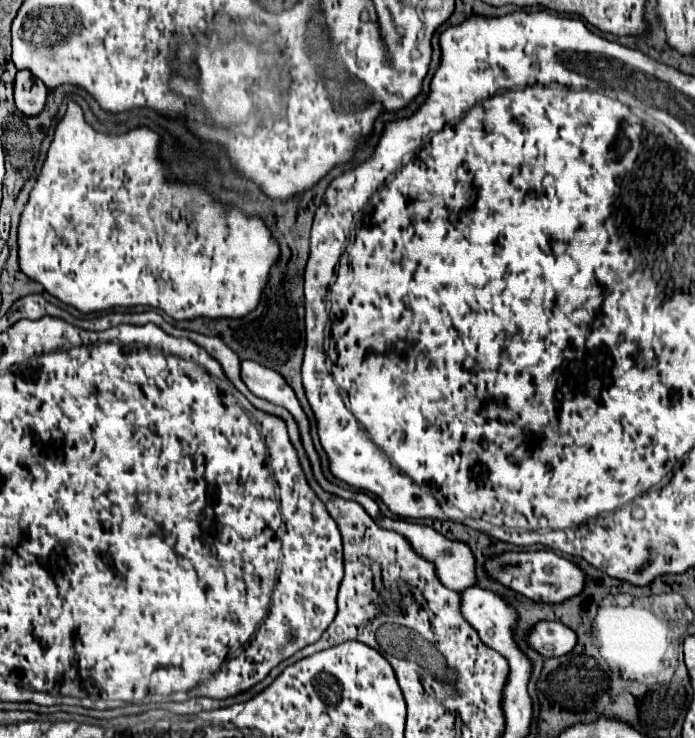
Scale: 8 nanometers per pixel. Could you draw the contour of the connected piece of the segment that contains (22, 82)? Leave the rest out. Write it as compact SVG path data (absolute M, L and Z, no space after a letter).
M18 71L14 81L14 99L16 107L24 115L38 115L44 109L48 89L42 85L40 79L32 77L28 71Z

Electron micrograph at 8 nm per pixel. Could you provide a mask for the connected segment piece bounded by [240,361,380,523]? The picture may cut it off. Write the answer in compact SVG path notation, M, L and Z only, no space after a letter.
M244 361L242 363L242 371L240 371L240 375L242 375L242 381L246 383L246 387L256 395L256 397L260 397L260 399L264 399L264 401L268 401L268 403L274 403L274 405L280 405L280 407L284 407L284 409L288 409L290 413L292 413L292 417L296 419L296 423L298 423L298 431L300 431L300 439L302 439L302 445L304 445L304 451L306 451L306 455L308 455L308 459L310 459L310 465L312 465L312 473L314 473L314 479L318 481L318 485L324 489L324 491L328 491L328 493L334 493L334 495L338 495L338 497L342 497L342 499L350 499L350 501L356 501L356 503L360 503L362 507L364 507L364 511L376 521L376 523L380 523L380 509L378 509L378 503L370 497L370 495L366 495L366 493L360 493L360 491L346 491L346 489L342 489L342 487L338 487L338 485L332 485L324 475L322 475L322 469L320 469L320 459L318 459L318 453L316 453L316 449L314 449L314 445L312 445L312 439L310 439L310 433L308 433L308 419L306 419L306 415L304 415L304 411L302 411L302 407L300 407L300 403L298 403L298 399L296 399L296 395L294 395L294 391L292 391L292 387L284 381L284 377L280 375L280 373L276 373L276 371L272 371L272 369L264 369L260 363L256 363L256 361Z

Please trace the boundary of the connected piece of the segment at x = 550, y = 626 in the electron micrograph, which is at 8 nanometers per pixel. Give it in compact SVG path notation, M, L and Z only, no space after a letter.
M538 621L528 631L526 641L528 647L532 647L542 657L550 659L550 657L560 657L570 653L576 645L576 633L556 621Z

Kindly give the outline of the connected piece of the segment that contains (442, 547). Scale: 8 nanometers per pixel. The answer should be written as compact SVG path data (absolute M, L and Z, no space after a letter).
M386 519L386 529L392 529L396 533L404 535L408 539L408 543L412 545L412 549L416 549L416 553L420 553L424 559L432 561L436 565L436 577L440 577L440 583L446 589L462 591L462 589L474 585L474 557L472 557L472 551L466 543L450 541L450 539L442 537L440 533L436 533L428 525L410 523L410 521L404 521L404 519Z

